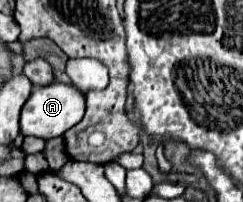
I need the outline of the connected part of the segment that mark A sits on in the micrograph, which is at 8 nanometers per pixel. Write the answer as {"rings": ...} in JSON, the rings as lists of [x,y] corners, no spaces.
{"rings":[[[53,81],[45,87],[37,87],[31,93],[31,97],[27,99],[27,103],[23,105],[21,133],[49,141],[53,137],[61,137],[65,131],[75,127],[83,119],[83,115],[85,115],[85,95],[81,91],[77,91],[75,85],[65,85],[65,83]]]}

